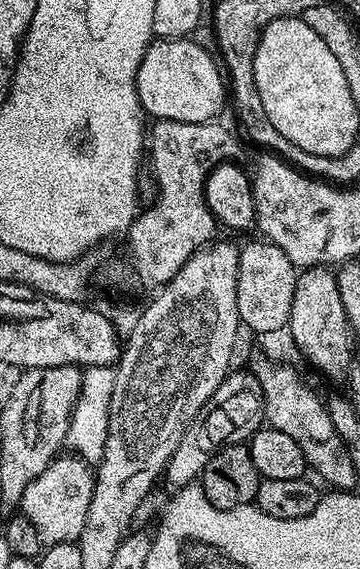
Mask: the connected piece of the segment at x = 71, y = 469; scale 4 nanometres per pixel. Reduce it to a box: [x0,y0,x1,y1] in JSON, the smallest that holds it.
[20,456,95,546]

